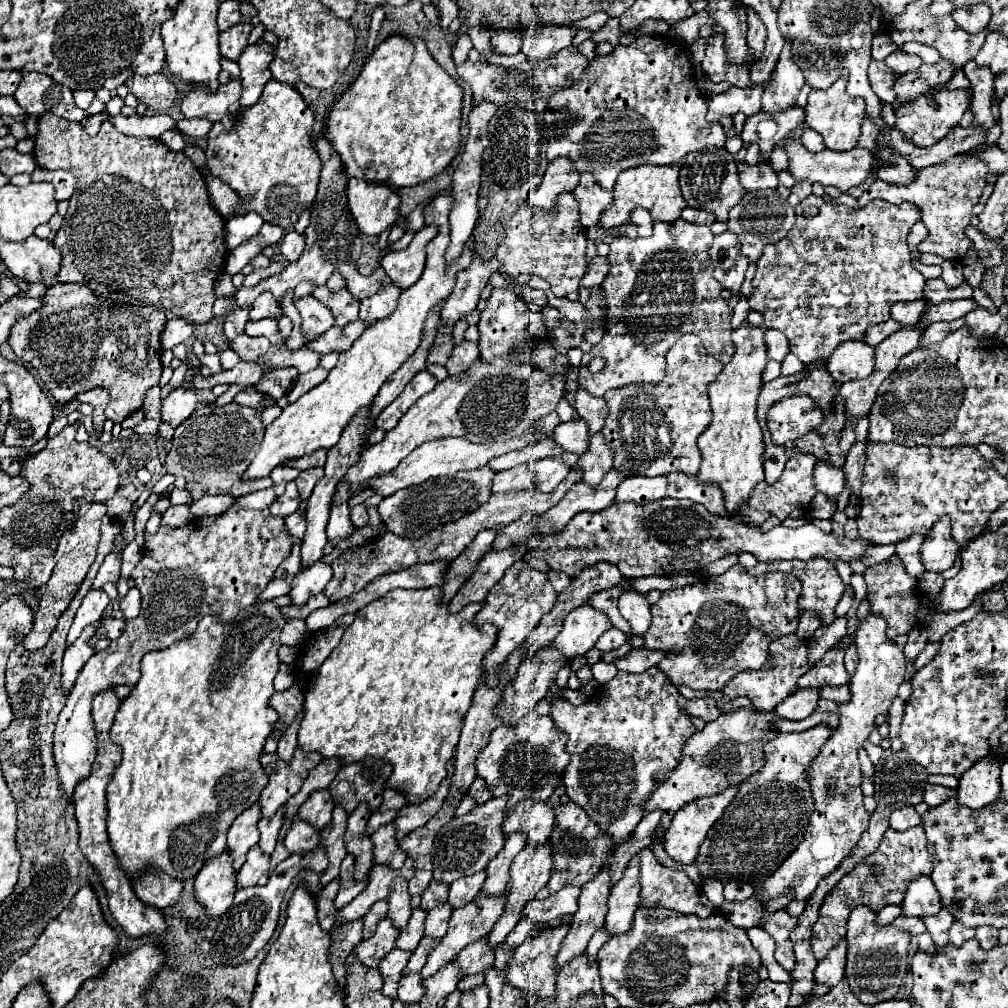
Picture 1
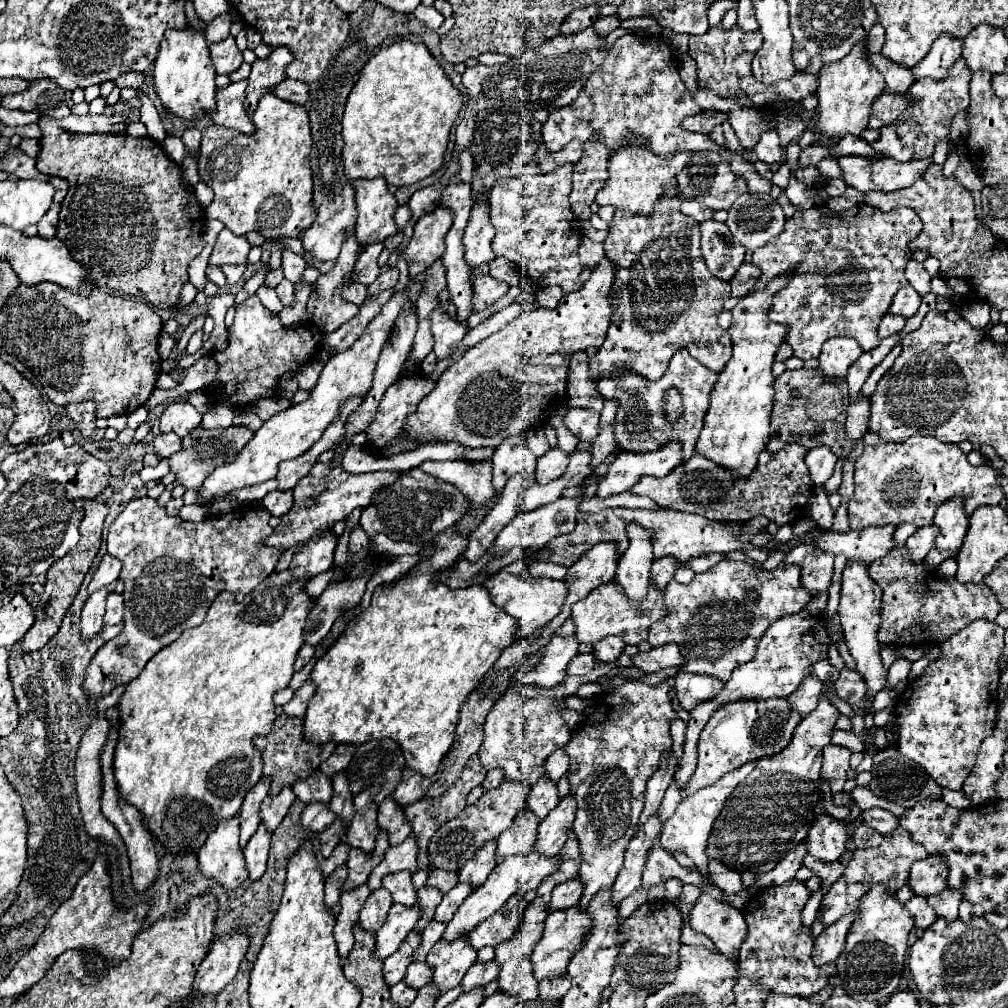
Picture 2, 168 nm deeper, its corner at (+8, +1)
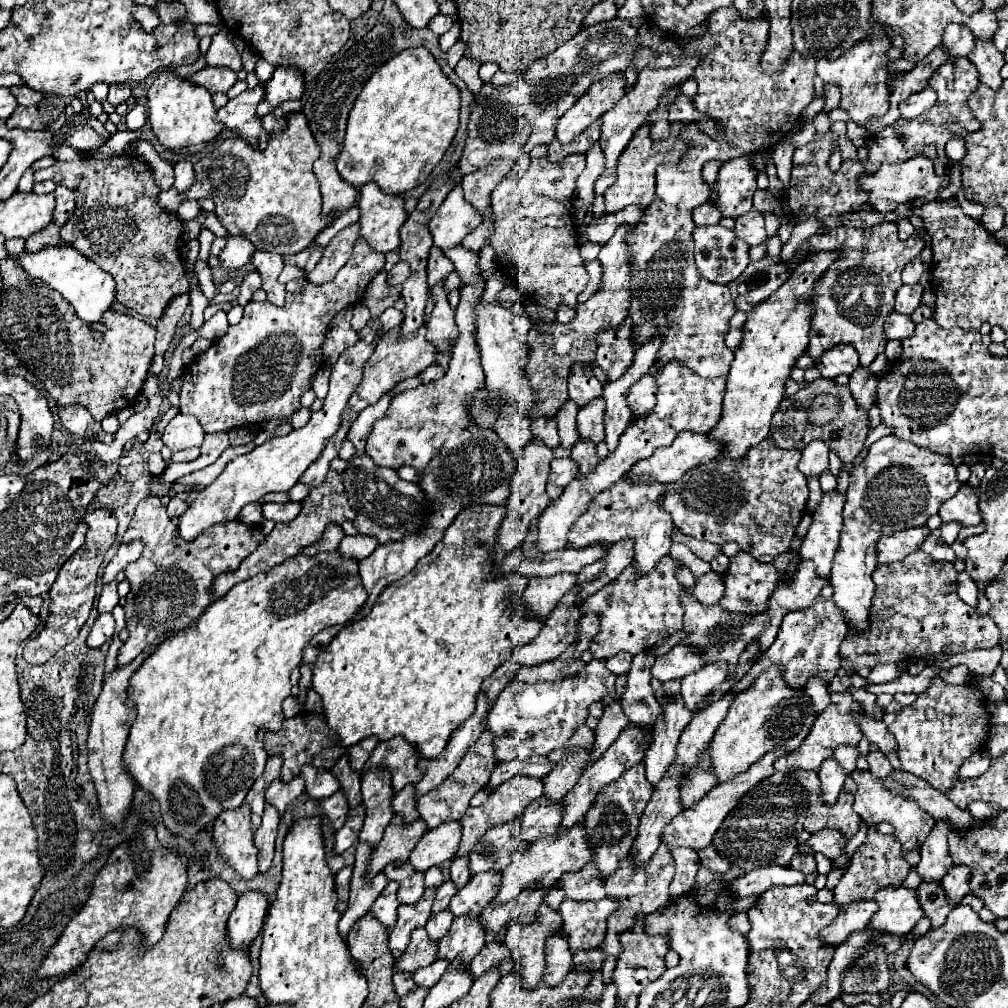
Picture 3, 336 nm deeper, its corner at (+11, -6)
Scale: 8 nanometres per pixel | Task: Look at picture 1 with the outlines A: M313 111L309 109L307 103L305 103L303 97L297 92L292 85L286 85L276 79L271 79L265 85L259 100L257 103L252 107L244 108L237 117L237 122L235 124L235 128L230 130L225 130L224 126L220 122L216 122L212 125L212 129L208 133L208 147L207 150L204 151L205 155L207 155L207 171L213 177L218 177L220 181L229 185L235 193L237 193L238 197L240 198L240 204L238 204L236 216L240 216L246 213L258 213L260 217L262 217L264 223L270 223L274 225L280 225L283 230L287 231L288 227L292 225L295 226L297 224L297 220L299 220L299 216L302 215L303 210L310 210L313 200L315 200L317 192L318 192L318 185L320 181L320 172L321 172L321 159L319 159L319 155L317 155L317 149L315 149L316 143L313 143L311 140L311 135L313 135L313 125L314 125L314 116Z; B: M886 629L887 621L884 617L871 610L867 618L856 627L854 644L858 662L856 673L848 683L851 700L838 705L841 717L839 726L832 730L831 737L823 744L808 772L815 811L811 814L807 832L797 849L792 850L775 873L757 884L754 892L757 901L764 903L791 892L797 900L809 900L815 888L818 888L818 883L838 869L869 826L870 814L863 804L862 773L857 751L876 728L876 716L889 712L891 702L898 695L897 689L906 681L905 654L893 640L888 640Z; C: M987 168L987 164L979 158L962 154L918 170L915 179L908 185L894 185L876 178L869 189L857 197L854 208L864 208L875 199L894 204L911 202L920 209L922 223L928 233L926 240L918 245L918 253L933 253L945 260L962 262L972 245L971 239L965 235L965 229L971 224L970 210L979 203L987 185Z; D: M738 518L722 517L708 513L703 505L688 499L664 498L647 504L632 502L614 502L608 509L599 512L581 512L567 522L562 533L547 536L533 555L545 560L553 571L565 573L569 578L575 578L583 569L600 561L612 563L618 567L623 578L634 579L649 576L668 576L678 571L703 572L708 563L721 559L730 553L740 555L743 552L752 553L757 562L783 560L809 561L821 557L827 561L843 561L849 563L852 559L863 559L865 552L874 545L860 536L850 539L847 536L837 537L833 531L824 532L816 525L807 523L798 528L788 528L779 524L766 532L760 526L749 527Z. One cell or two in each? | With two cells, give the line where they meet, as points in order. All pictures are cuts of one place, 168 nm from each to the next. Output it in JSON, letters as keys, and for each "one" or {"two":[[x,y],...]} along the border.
{"A":"one","B":"one","C":"one","D":"one"}

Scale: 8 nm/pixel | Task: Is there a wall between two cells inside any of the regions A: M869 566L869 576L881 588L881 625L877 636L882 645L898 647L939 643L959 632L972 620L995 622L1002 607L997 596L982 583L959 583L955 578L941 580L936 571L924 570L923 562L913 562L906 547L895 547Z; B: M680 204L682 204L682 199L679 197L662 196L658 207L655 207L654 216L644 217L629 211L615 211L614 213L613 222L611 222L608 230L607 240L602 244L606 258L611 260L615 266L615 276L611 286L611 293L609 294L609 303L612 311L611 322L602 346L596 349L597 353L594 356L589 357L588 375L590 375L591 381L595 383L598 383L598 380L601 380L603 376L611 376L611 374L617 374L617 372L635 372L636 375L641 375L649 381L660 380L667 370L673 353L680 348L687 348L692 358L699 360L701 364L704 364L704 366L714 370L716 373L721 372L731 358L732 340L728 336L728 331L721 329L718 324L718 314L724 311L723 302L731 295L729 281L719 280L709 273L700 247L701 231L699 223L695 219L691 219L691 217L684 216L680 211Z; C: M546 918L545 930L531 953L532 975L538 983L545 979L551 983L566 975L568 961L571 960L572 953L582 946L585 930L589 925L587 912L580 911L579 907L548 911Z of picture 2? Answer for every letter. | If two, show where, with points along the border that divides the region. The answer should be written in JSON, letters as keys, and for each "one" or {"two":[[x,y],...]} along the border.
{"A":"one","B":"one","C":"one"}

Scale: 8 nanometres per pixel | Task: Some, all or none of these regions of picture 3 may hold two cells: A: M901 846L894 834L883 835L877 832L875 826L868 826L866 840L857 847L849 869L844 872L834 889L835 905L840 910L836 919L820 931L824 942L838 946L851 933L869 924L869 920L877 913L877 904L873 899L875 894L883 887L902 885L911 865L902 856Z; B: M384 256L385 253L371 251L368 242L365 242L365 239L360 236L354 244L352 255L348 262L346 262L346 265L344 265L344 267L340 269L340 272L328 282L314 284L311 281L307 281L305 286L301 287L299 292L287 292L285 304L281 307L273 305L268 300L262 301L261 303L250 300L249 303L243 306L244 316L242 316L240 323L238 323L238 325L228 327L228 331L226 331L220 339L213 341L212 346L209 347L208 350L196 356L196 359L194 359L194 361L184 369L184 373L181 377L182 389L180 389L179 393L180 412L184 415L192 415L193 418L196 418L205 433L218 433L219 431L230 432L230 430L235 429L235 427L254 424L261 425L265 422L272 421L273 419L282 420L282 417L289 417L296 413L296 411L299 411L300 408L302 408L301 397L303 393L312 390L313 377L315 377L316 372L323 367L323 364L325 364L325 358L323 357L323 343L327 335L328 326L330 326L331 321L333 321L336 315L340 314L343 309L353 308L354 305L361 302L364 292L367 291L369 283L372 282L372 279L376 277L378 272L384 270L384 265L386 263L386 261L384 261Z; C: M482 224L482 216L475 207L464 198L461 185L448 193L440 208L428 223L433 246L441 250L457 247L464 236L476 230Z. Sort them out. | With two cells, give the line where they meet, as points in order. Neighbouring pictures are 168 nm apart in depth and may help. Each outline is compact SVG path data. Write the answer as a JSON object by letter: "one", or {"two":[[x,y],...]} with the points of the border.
{"A":{"two":[[872,899],[858,898],[840,909]]},"B":"one","C":"one"}

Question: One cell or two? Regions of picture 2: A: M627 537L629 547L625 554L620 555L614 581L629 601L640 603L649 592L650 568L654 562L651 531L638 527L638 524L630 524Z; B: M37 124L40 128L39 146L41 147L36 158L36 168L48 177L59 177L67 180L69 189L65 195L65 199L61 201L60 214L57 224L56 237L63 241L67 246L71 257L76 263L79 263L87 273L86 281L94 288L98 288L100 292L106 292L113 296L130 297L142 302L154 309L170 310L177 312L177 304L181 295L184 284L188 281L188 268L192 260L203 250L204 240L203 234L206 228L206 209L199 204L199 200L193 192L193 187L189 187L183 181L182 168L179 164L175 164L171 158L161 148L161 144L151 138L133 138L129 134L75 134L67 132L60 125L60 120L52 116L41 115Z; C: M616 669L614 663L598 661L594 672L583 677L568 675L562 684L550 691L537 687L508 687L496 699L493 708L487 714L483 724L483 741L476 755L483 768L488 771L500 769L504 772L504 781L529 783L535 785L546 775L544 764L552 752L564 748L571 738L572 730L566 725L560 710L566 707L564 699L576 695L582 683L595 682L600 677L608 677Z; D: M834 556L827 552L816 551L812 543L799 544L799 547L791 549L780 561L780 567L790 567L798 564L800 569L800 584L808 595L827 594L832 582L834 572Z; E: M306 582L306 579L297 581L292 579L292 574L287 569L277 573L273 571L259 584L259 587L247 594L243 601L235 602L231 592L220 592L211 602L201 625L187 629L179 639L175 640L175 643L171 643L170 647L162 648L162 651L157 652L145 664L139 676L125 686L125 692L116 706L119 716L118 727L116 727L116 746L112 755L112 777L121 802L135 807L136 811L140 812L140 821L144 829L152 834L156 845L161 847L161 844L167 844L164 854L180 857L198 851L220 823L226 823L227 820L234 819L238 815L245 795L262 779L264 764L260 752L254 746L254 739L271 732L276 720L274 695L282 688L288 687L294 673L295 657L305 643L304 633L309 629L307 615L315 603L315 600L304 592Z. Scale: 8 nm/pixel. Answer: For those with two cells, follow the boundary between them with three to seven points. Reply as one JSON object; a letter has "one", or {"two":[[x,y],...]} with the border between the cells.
{"A":"one","B":"one","C":"one","D":"one","E":"one"}

